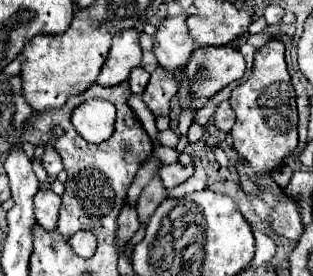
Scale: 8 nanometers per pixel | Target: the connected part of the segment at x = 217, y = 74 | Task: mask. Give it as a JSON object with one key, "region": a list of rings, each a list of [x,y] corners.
{"region":[[[232,46],[196,48],[188,62],[188,80],[196,98],[210,98],[244,76],[244,56]]]}

